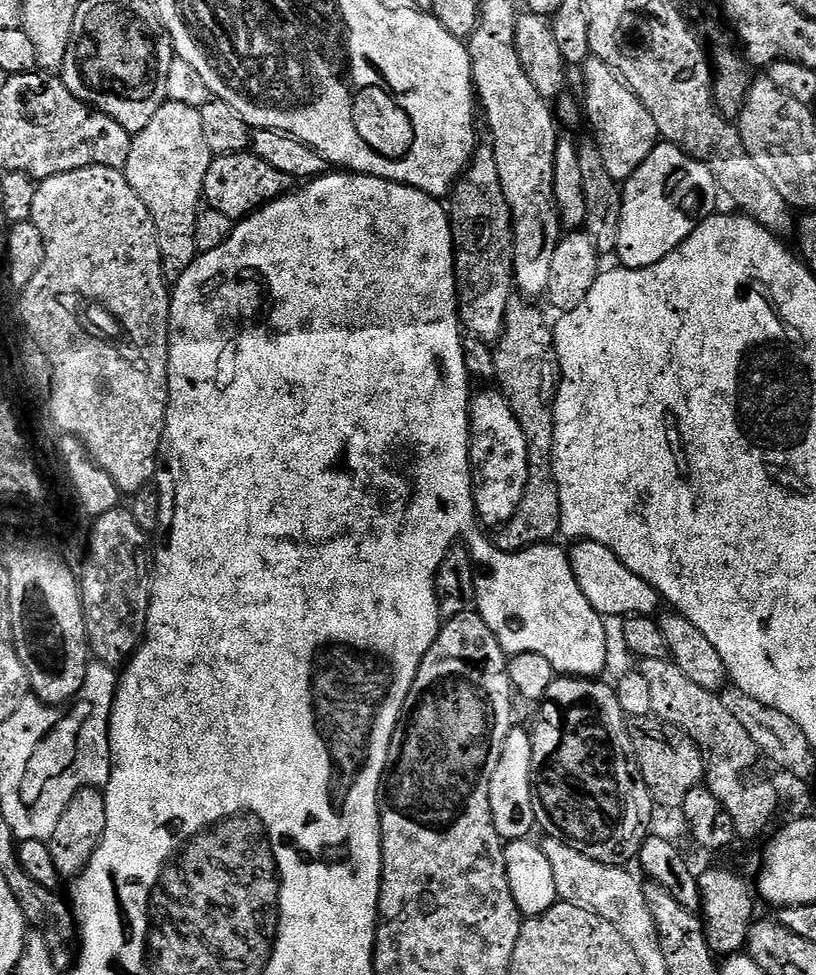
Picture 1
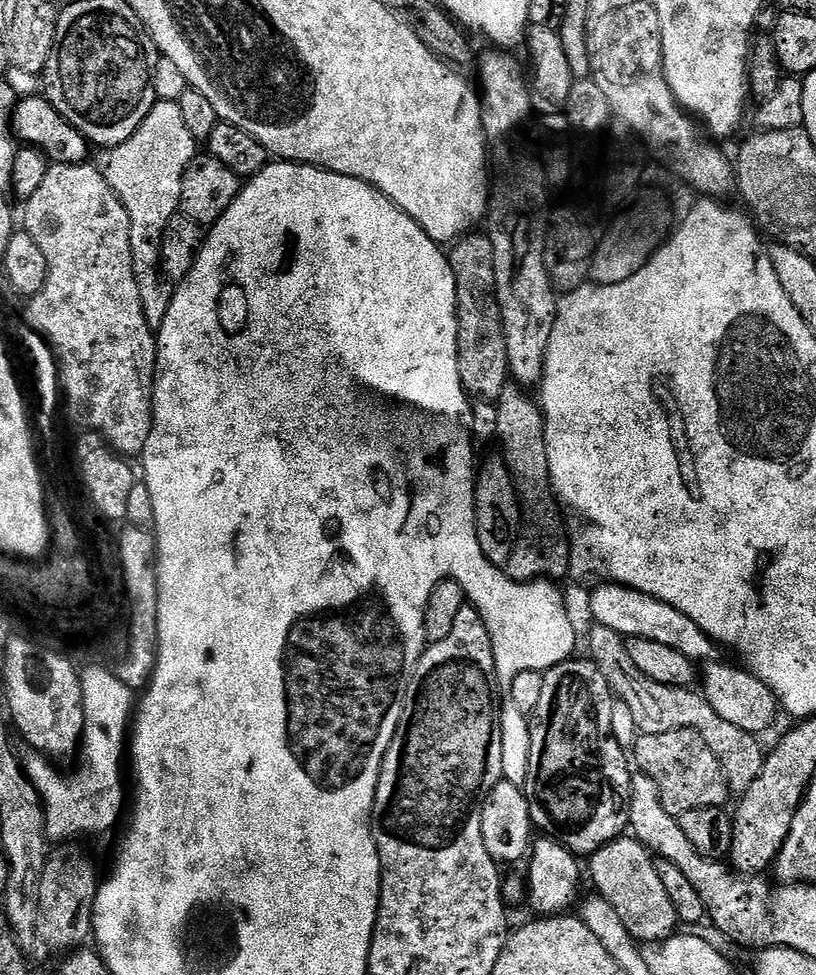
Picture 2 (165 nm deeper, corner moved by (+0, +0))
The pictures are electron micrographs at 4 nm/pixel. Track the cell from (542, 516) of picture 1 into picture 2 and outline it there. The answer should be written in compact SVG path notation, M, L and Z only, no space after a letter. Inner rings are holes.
M512 382L509 383L507 388L502 390L502 394L495 401L494 407L496 407L496 432L500 435L500 444L504 449L502 449L502 455L505 462L508 464L508 469L512 475L512 481L516 484L516 495L520 498L520 537L518 542L514 546L514 550L510 554L508 563L506 565L506 576L510 580L543 580L545 578L556 582L559 581L559 576L568 576L570 569L572 567L572 540L570 536L564 533L564 516L565 513L562 511L562 505L559 500L556 499L556 492L552 488L552 479L550 478L550 462L546 458L546 438L544 437L544 413L537 401L532 400L527 396L525 389L521 385Z

